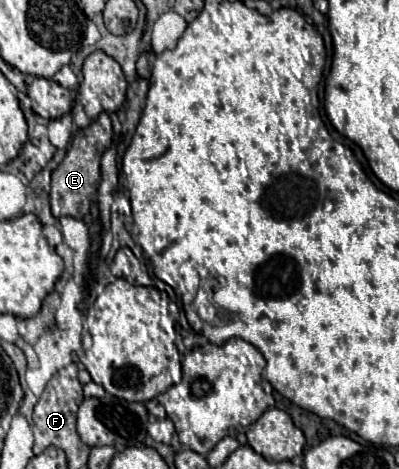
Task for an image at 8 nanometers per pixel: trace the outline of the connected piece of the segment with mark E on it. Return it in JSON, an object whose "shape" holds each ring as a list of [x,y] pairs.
{"shape":[[[102,113],[90,127],[80,129],[74,137],[72,147],[68,149],[64,161],[52,173],[52,191],[50,191],[50,205],[54,217],[78,217],[84,219],[90,213],[92,201],[96,201],[96,185],[100,181],[100,159],[106,147],[112,143],[112,121],[106,113]]]}

